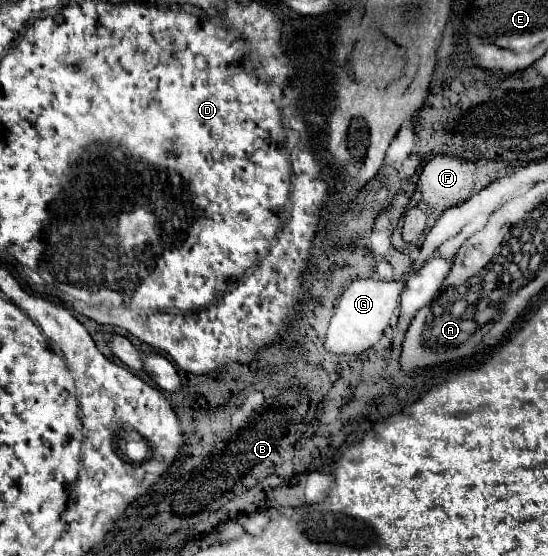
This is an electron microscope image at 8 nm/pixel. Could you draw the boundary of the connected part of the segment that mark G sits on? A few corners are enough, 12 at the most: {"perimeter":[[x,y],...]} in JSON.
{"perimeter":[[354,281],[330,319],[324,349],[360,355],[388,327],[400,281]]}

